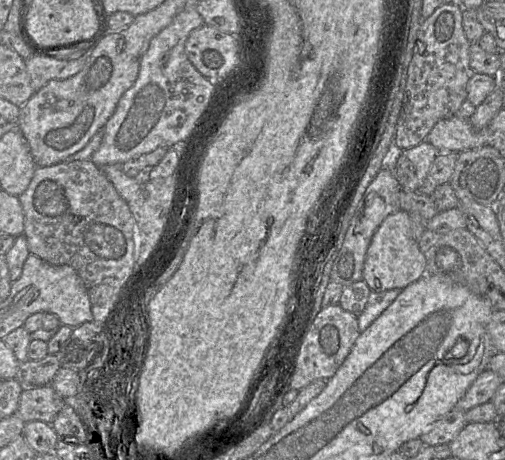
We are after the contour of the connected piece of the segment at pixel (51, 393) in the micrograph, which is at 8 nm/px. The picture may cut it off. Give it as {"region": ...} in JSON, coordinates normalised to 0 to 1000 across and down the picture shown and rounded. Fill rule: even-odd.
{"region":[[[99,835],[71,843],[48,843],[32,898],[50,920],[85,915],[103,924],[129,876],[129,867]]]}

